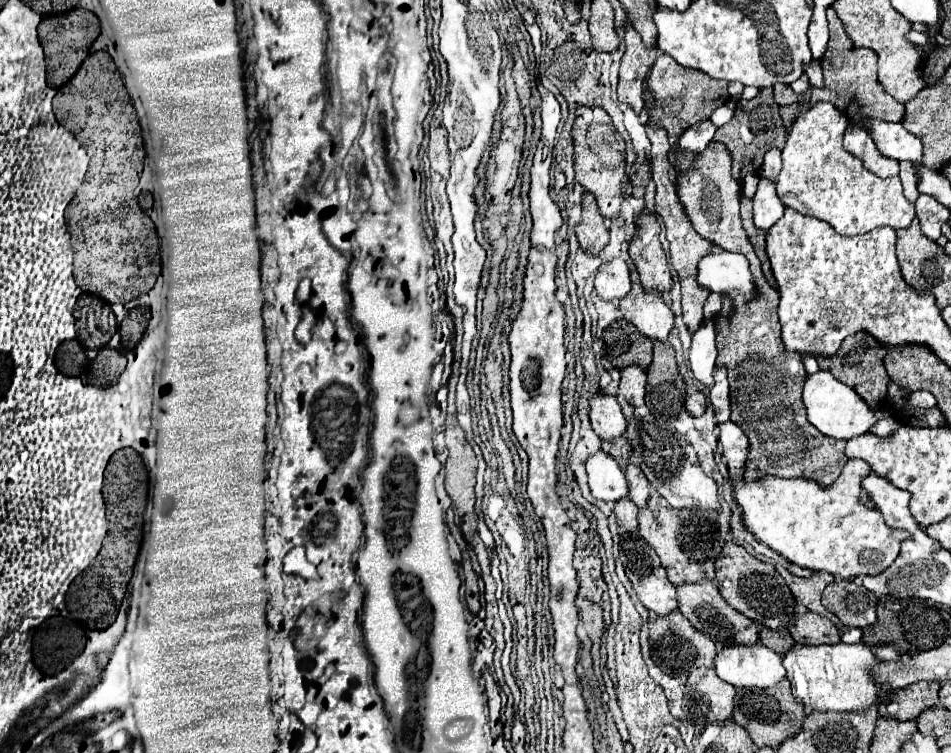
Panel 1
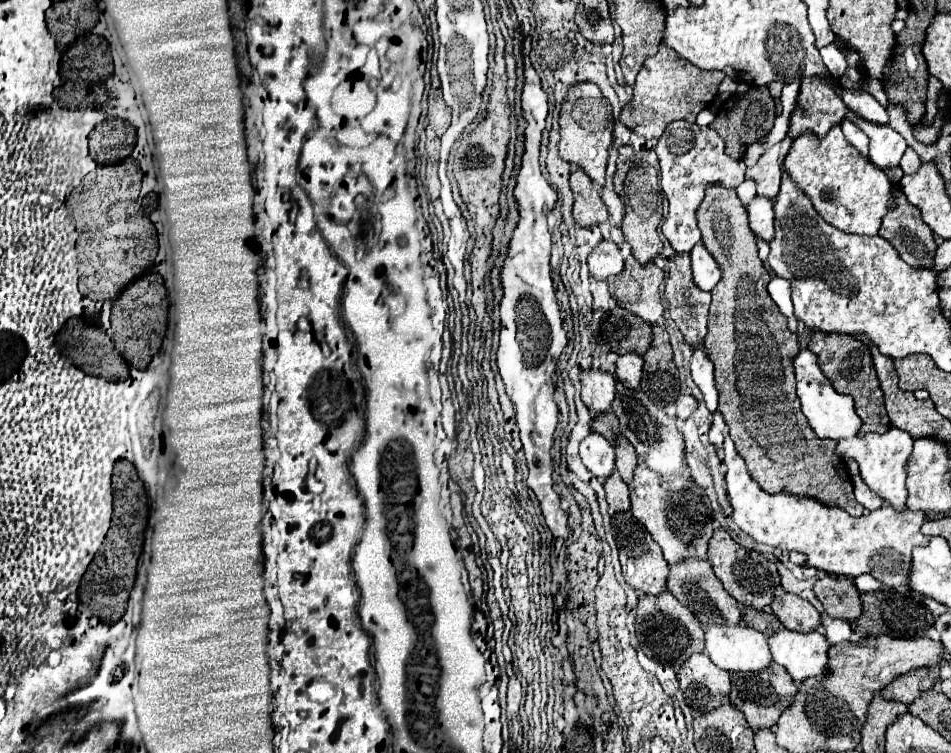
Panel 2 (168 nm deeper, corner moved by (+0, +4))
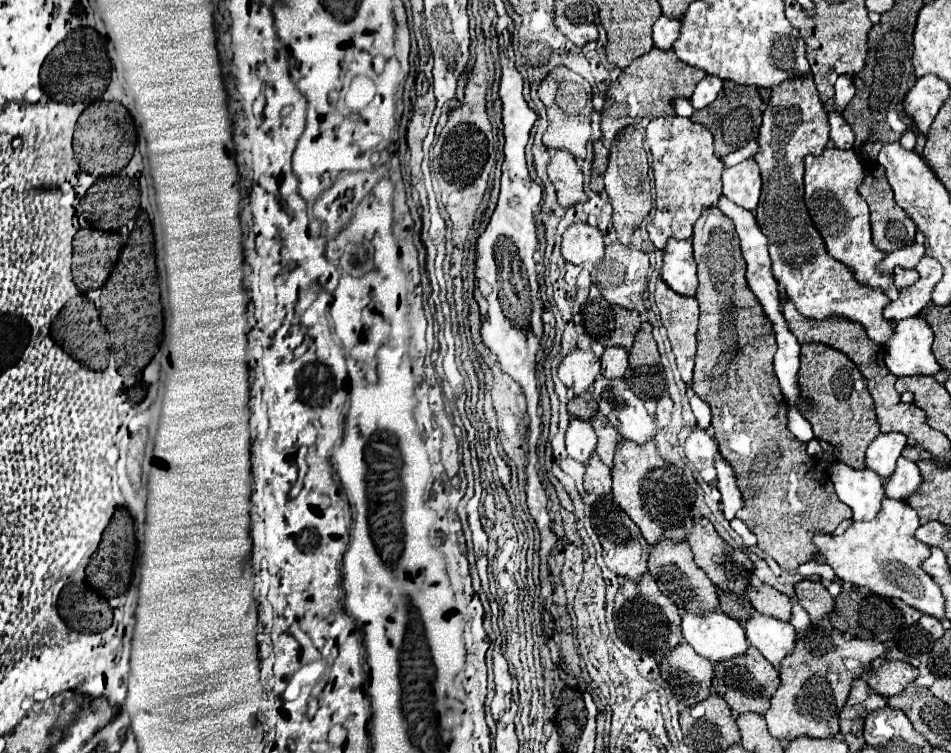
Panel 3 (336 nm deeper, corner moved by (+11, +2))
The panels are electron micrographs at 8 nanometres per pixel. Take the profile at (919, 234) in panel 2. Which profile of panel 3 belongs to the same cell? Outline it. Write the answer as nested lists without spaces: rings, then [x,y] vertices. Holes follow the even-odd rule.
[[[876,166],[876,168],[868,170],[866,182],[860,186],[860,196],[870,206],[870,212],[872,212],[872,242],[874,242],[874,246],[878,250],[882,250],[882,252],[888,254],[888,252],[900,250],[904,246],[910,246],[914,242],[916,226],[914,226],[912,218],[896,204],[894,192],[888,186],[888,180],[886,180],[886,174],[884,174],[884,168],[882,166]]]

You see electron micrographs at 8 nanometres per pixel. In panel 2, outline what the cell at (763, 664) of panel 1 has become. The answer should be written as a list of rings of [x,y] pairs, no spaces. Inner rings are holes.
[[[709,624],[705,628],[705,652],[709,658],[723,670],[731,672],[759,672],[765,670],[771,664],[771,652],[767,646],[767,638],[745,624],[735,624],[735,626],[713,626]]]

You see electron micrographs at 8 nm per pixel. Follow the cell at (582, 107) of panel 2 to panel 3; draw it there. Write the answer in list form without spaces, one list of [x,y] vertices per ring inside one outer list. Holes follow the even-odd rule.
[[[556,68],[540,84],[538,96],[544,102],[546,114],[548,114],[548,128],[544,132],[544,146],[548,150],[568,150],[578,162],[582,162],[586,158],[586,144],[592,136],[590,116],[592,116],[594,106],[592,106],[590,84],[584,82],[584,78],[580,78],[576,72]]]

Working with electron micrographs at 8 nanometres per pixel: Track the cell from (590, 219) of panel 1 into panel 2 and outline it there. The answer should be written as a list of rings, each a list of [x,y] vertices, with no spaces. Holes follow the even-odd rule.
[[[575,168],[569,176],[571,190],[573,190],[573,218],[579,226],[593,226],[607,220],[607,208],[601,200],[599,190],[595,188],[593,180],[581,170]]]

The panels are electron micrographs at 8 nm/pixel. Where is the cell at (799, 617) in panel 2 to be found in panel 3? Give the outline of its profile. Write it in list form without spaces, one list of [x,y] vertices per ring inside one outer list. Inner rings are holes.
[[[752,578],[746,594],[750,596],[752,606],[760,614],[778,618],[782,622],[790,622],[792,602],[790,602],[790,598],[786,594],[782,594],[782,592],[778,592],[778,590],[766,586],[766,584],[762,584],[758,578]]]

